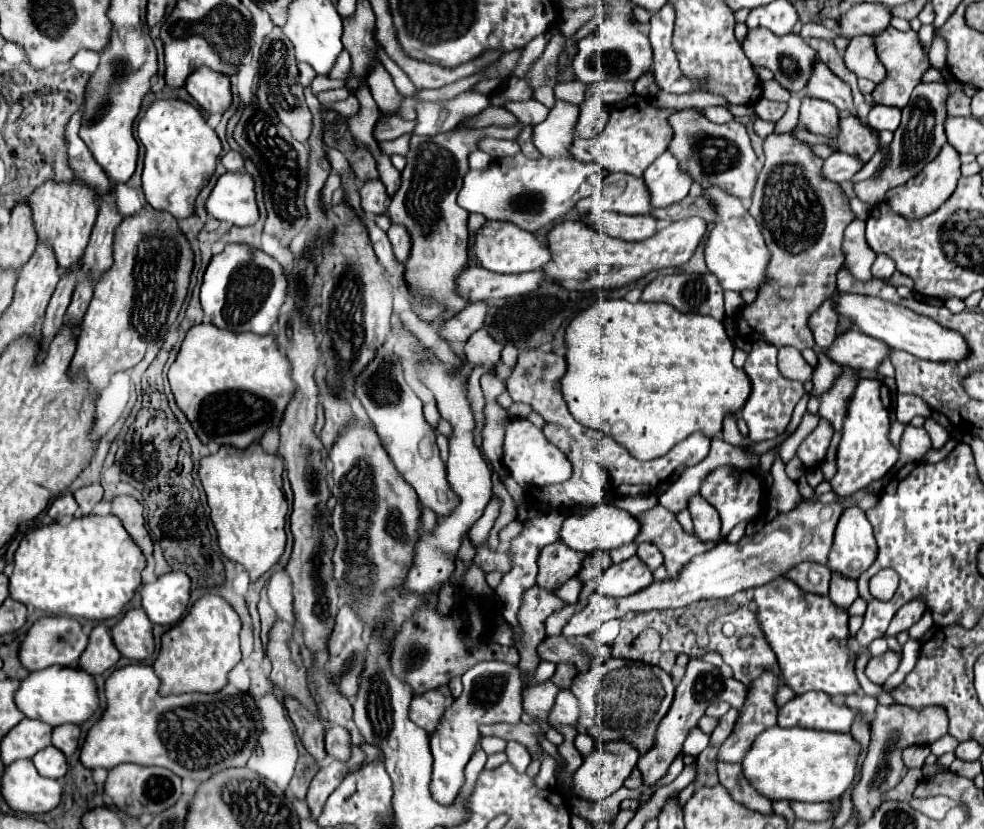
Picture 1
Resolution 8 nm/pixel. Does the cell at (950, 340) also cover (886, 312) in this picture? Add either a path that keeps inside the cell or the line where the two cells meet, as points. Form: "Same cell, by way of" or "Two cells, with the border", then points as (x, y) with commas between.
Same cell, by way of (920, 340)

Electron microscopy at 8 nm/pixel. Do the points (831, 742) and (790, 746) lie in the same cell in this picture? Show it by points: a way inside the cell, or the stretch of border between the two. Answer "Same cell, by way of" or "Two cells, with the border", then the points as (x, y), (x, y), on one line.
Same cell, by way of (802, 755)

